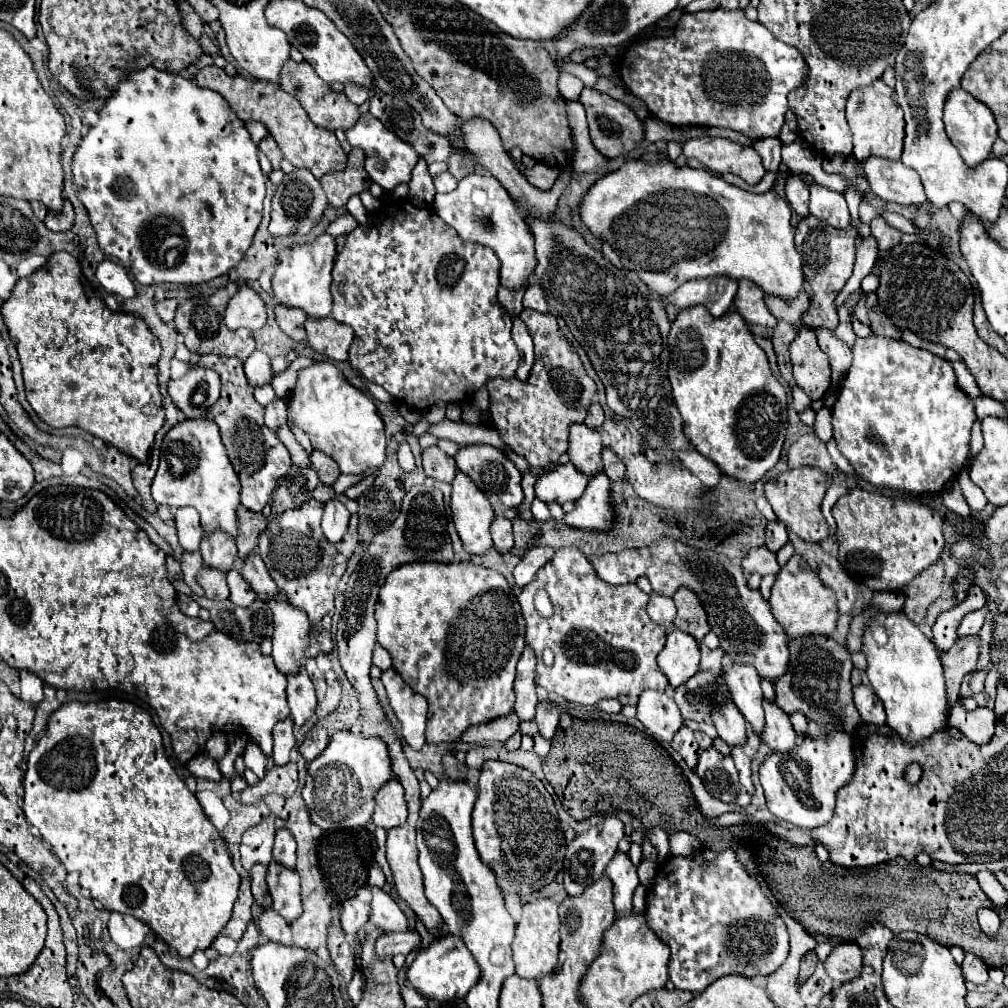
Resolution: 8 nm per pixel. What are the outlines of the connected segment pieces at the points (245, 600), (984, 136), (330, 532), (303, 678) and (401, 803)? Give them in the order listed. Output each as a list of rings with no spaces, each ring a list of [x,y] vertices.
[[[237,569],[227,571],[227,581],[229,581],[229,591],[231,591],[231,601],[239,607],[249,607],[255,599],[257,593],[253,591],[253,587],[249,587],[249,583],[241,577],[241,573]]]
[[[957,87],[949,93],[947,101],[945,101],[945,131],[951,139],[951,143],[959,149],[963,161],[969,167],[975,167],[977,163],[981,163],[983,159],[987,159],[991,155],[991,145],[997,139],[997,123],[993,113],[989,111],[989,107],[985,107],[981,101],[977,101],[973,95],[969,95],[965,89]]]
[[[337,499],[325,503],[325,513],[323,513],[321,527],[323,527],[325,537],[331,543],[337,543],[337,541],[343,539],[343,535],[347,531],[347,525],[349,525],[349,517],[351,517],[349,511]]]
[[[301,667],[301,671],[297,675],[287,677],[287,701],[291,707],[291,717],[295,721],[295,729],[299,729],[305,723],[305,719],[309,719],[313,715],[313,709],[317,705],[315,687],[313,687],[305,667]]]
[[[397,779],[385,783],[375,795],[375,813],[373,823],[383,829],[399,827],[407,819],[407,805],[403,799],[403,787]]]

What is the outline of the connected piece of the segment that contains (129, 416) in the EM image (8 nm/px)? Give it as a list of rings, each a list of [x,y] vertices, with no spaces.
[[[67,251],[53,253],[41,269],[19,279],[11,297],[3,303],[1,313],[11,341],[19,351],[27,401],[39,419],[49,427],[77,425],[125,455],[147,461],[155,433],[165,423],[165,413],[159,411],[161,393],[157,387],[157,361],[161,347],[157,337],[149,327],[145,327],[145,321],[131,313],[109,311],[99,297],[87,295],[81,267]]]

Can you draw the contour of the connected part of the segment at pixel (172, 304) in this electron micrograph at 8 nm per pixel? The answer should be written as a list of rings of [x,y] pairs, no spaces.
[[[163,299],[163,301],[159,301],[155,307],[157,307],[159,317],[161,317],[165,323],[169,323],[169,321],[173,319],[173,315],[175,315],[175,309],[177,309],[177,299]]]

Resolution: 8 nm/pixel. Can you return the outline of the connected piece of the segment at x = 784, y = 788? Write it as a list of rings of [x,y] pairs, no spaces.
[[[823,733],[819,739],[813,739],[811,735],[803,737],[803,741],[789,753],[773,751],[759,767],[759,779],[765,789],[767,809],[777,819],[805,829],[829,823],[835,811],[837,791],[845,787],[849,779],[853,779],[855,753],[851,743],[851,735]]]

